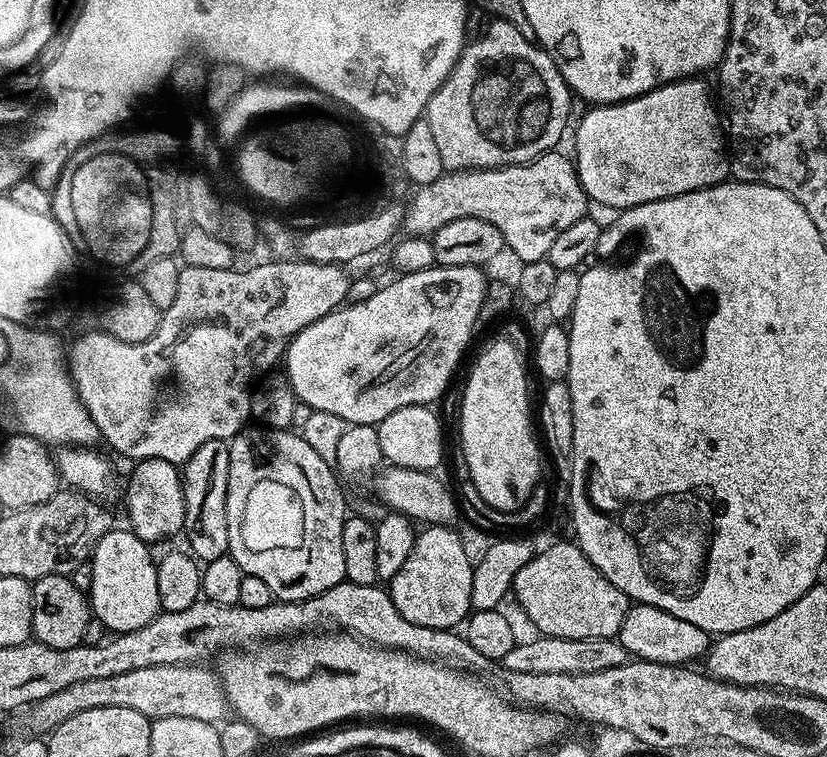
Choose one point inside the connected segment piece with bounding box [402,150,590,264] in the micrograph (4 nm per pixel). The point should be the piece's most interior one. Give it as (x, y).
(530, 204)

